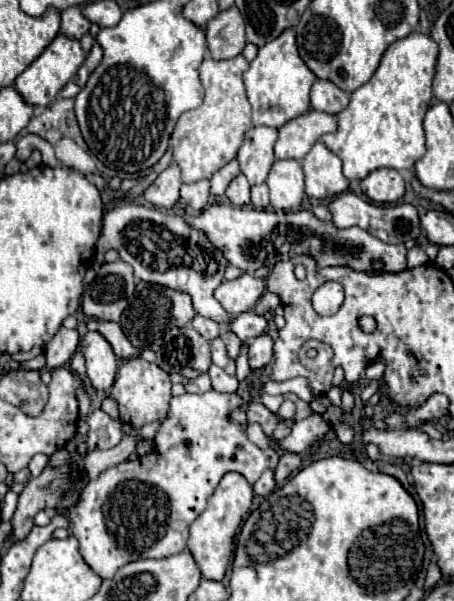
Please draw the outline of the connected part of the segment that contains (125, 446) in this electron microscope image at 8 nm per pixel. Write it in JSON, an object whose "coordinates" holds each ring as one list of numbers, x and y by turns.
{"coordinates":[[134,434,134,436,124,436,122,442,110,450,92,450,88,452,88,456,82,460,82,468,84,468,84,474,86,474,86,480,92,480,96,478,102,470,110,468,110,466,116,466,124,460,128,460,128,456,132,452,136,452,136,444,142,442,144,438]]}

